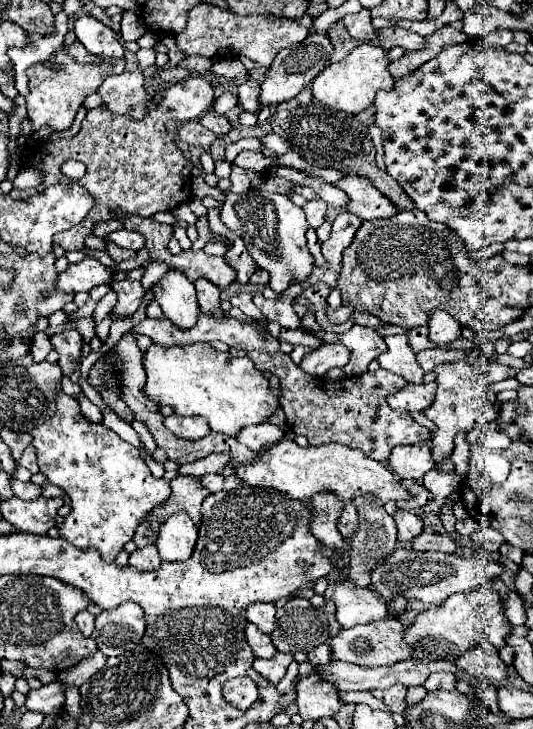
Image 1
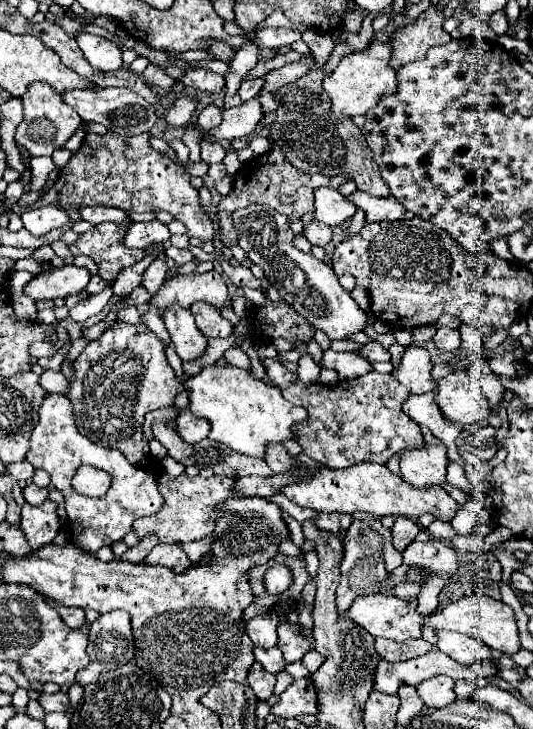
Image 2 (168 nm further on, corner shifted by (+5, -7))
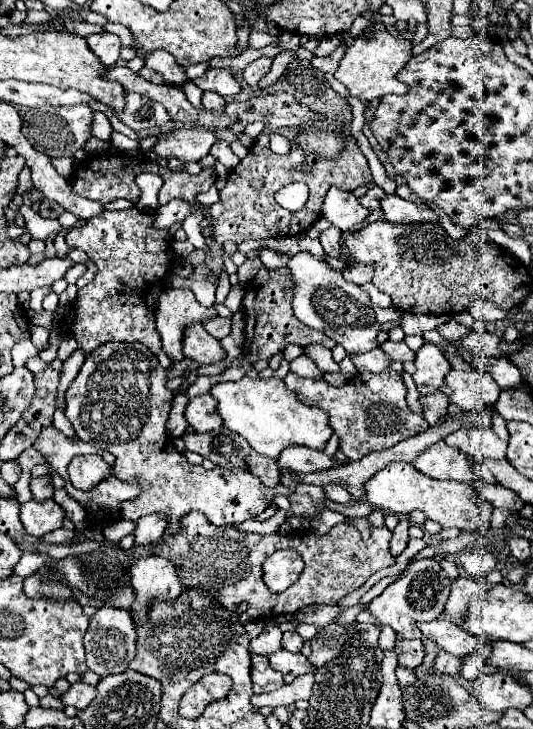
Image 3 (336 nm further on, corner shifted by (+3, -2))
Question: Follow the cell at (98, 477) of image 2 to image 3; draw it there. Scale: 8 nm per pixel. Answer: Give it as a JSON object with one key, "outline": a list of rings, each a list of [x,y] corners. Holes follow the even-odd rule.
{"outline":[[[105,342],[97,350],[93,350],[93,354],[89,354],[89,358],[83,362],[77,378],[71,382],[69,390],[65,392],[65,400],[67,400],[65,416],[69,418],[75,434],[83,442],[89,442],[101,450],[115,454],[117,460],[113,466],[110,466],[97,454],[76,456],[68,466],[69,478],[74,487],[89,491],[91,487],[96,486],[111,474],[119,480],[137,482],[143,492],[139,498],[121,504],[121,518],[135,522],[141,516],[147,516],[153,512],[165,514],[167,516],[165,534],[177,534],[177,530],[181,530],[181,518],[193,510],[205,514],[209,518],[209,522],[213,522],[213,526],[229,526],[229,524],[253,520],[267,506],[271,506],[279,494],[283,494],[283,496],[293,494],[293,490],[285,488],[285,486],[275,486],[275,488],[263,486],[247,470],[239,470],[239,468],[227,470],[227,468],[219,468],[219,466],[215,466],[213,470],[205,470],[203,466],[191,466],[185,456],[177,454],[175,446],[173,446],[173,442],[169,442],[167,430],[165,430],[171,402],[175,398],[175,392],[167,388],[167,374],[169,374],[169,370],[161,368],[157,356],[149,348],[145,348],[145,344],[141,344],[141,342]]]}

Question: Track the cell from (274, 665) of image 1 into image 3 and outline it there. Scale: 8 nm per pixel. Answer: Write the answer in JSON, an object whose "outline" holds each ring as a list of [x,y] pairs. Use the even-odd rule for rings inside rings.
{"outline":[[[253,654],[251,660],[251,680],[255,694],[265,694],[283,686],[283,674],[271,668],[267,656],[259,654]]]}

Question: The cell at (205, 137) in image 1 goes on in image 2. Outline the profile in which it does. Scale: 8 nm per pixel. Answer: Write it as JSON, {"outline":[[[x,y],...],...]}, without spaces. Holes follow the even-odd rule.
{"outline":[[[201,141],[201,159],[205,163],[221,163],[223,157],[225,157],[225,149],[219,145],[219,143],[209,143],[209,141]]]}

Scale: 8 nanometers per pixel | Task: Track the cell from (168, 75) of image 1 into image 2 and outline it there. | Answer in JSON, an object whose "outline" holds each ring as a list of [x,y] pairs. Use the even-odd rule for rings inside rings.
{"outline":[[[150,63],[143,72],[145,81],[151,86],[157,86],[163,89],[171,88],[175,84],[175,79],[167,77],[163,69]]]}

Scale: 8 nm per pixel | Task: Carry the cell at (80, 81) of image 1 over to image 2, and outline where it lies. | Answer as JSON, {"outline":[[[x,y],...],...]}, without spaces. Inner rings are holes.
{"outline":[[[33,83],[27,93],[21,97],[23,101],[23,121],[19,123],[17,131],[15,131],[15,141],[27,149],[31,153],[31,157],[39,157],[39,155],[53,155],[53,151],[61,149],[71,135],[77,131],[77,127],[81,125],[79,115],[75,115],[75,111],[71,111],[71,107],[65,107],[65,103],[59,99],[59,95],[55,91],[51,91],[51,87],[47,87],[45,83]]]}

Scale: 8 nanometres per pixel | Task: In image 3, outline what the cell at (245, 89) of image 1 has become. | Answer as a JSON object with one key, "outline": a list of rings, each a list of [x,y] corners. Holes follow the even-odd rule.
{"outline":[[[265,56],[257,58],[255,62],[251,62],[251,64],[243,70],[243,80],[245,80],[249,86],[257,86],[259,80],[269,72],[271,62],[273,62],[273,60],[271,60],[271,58],[265,58]]]}

